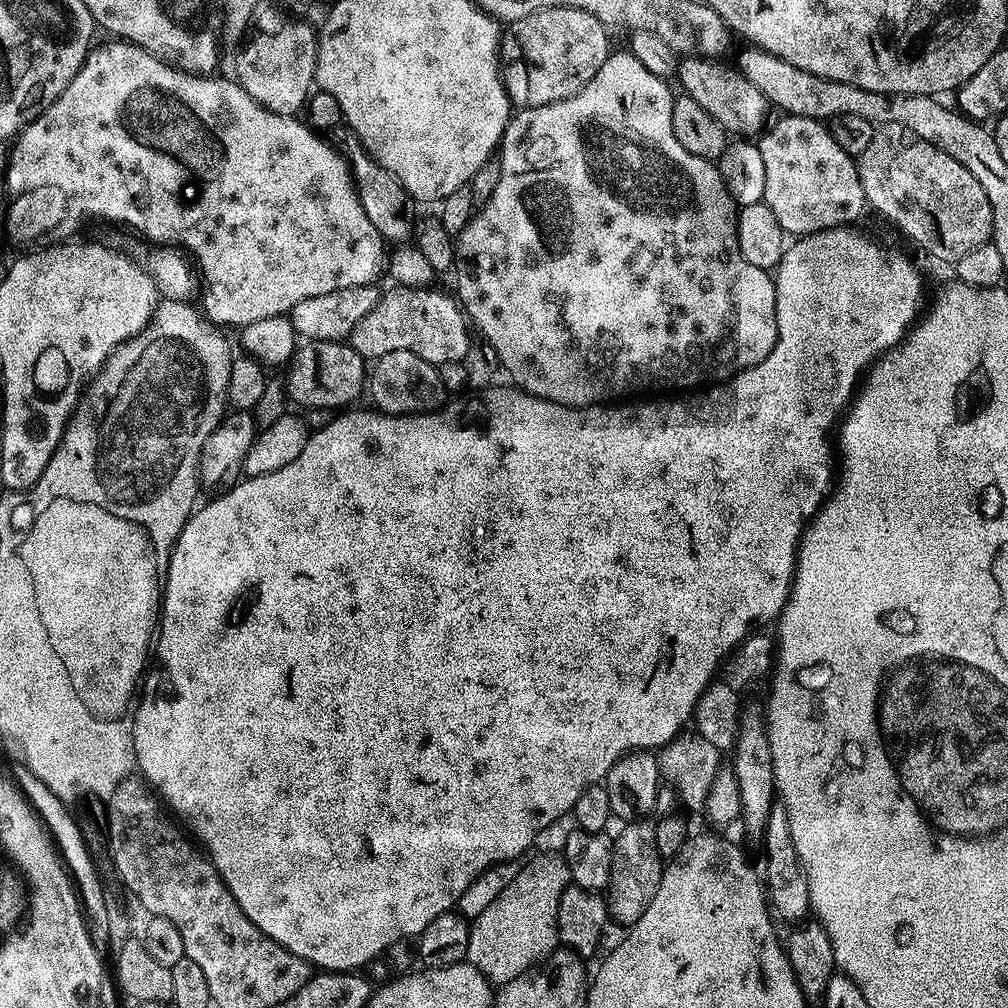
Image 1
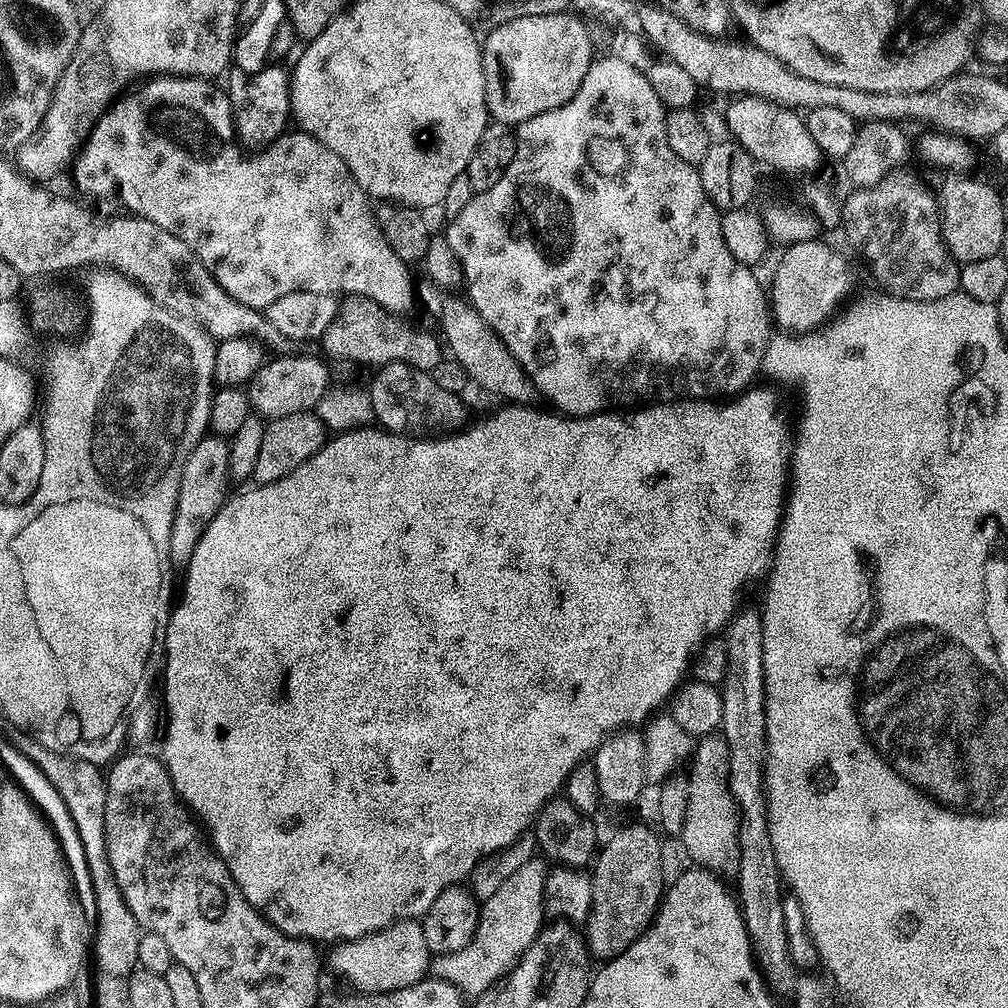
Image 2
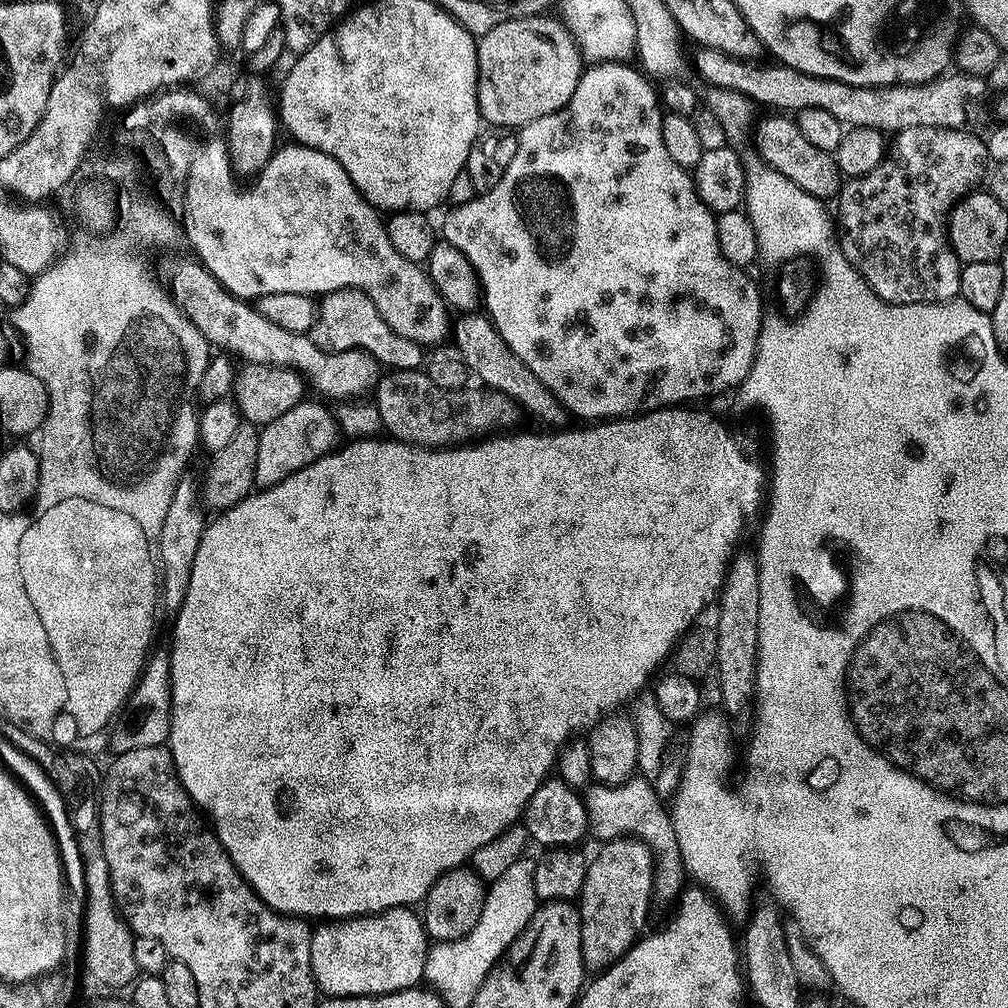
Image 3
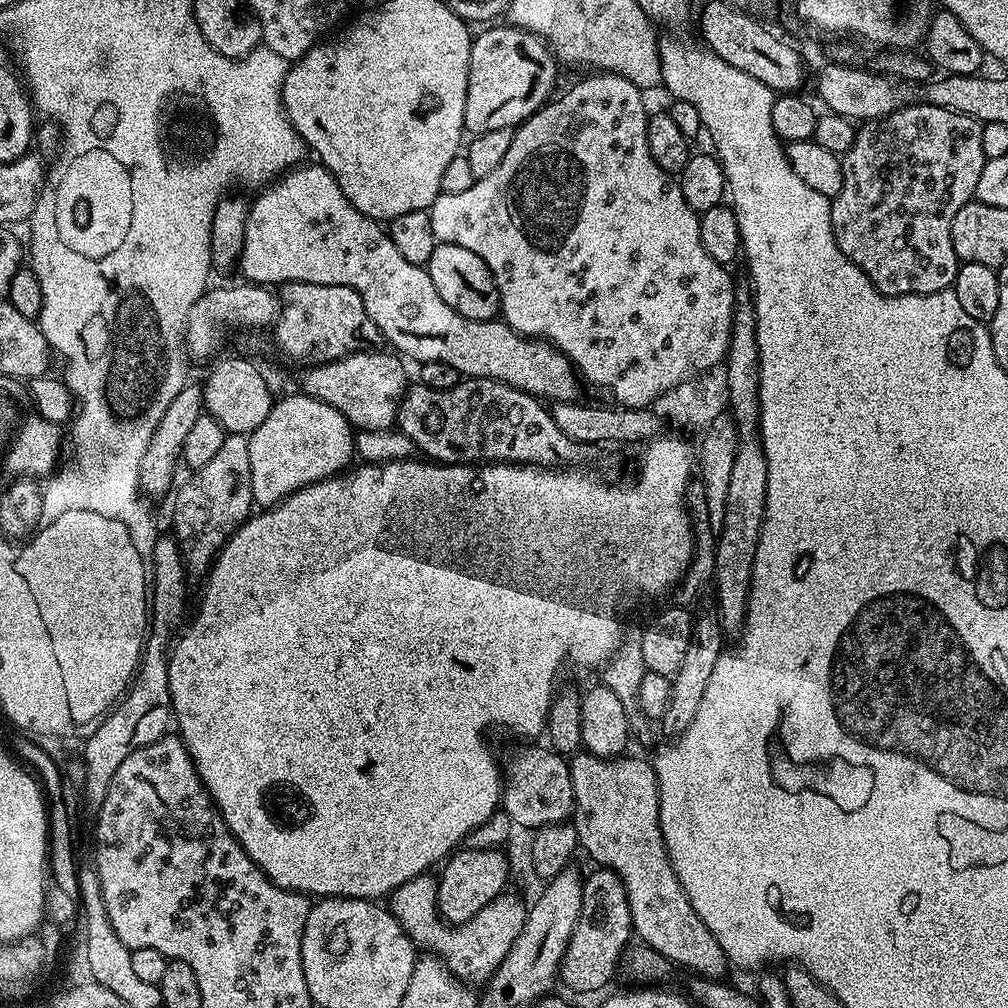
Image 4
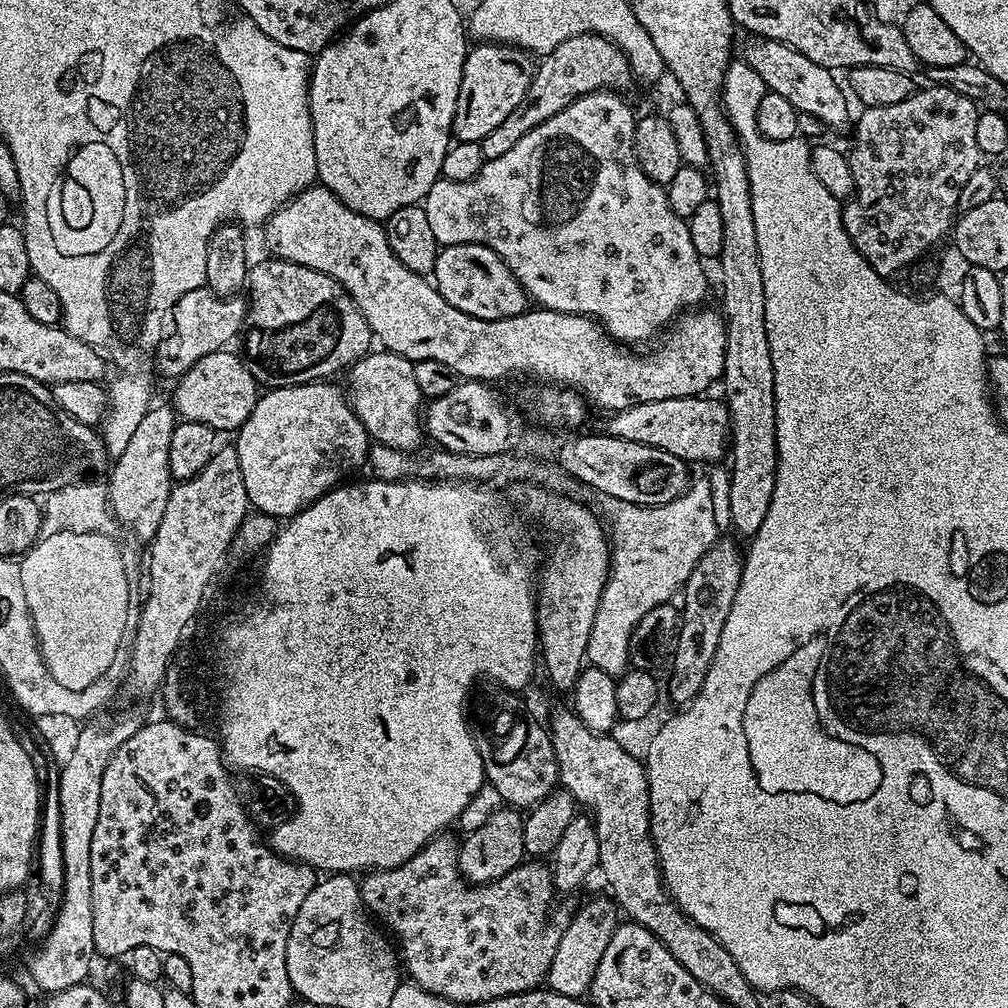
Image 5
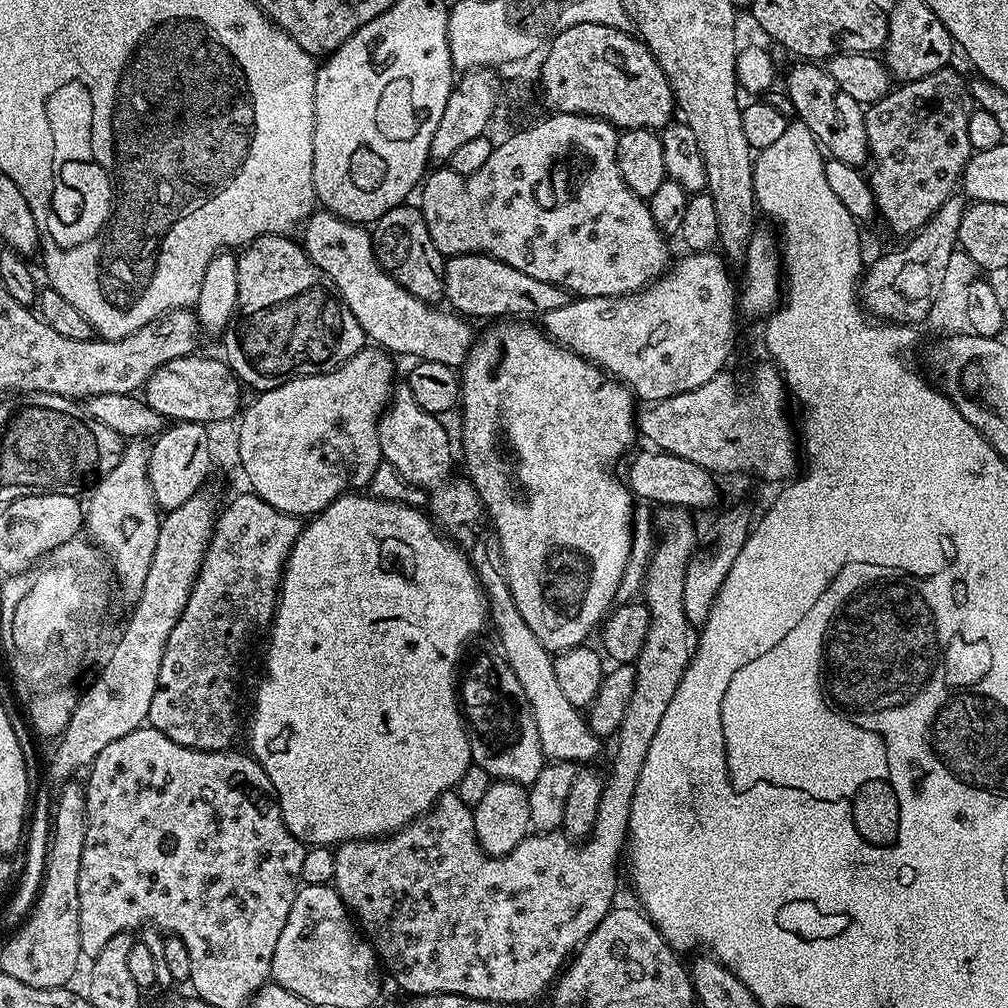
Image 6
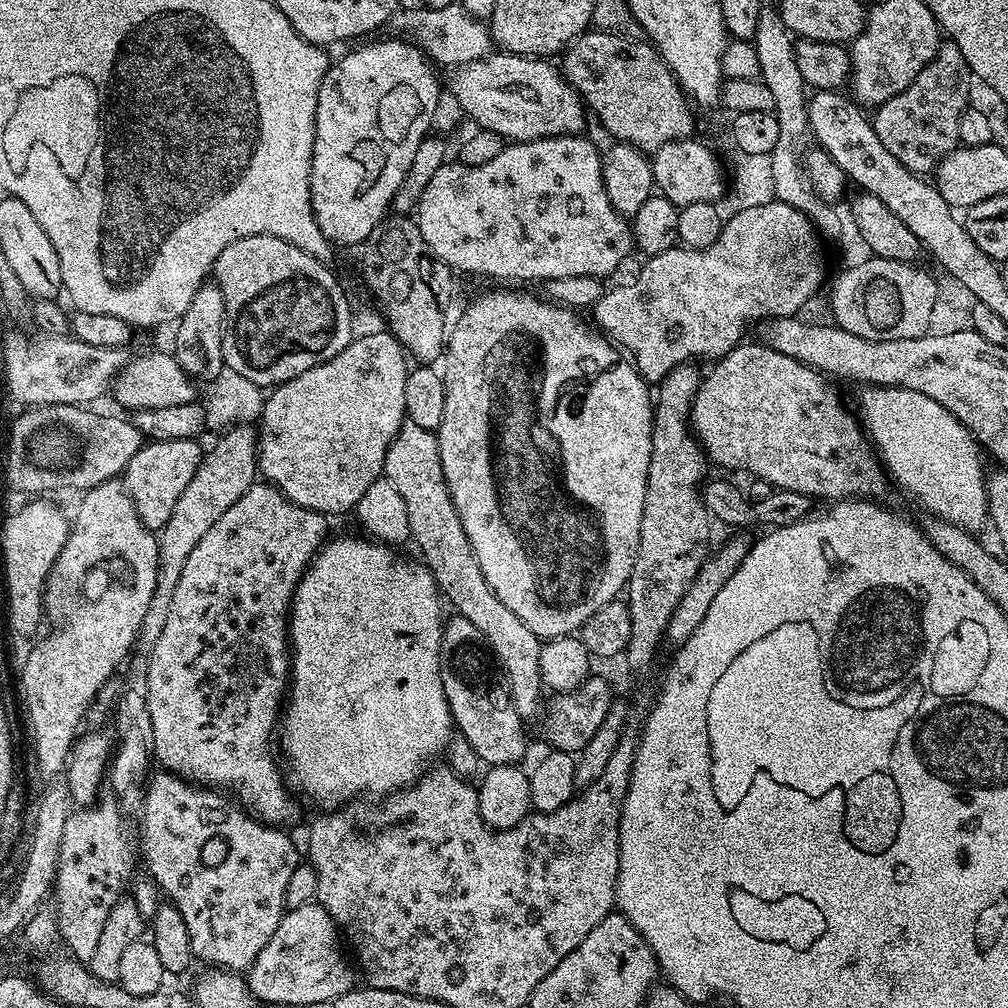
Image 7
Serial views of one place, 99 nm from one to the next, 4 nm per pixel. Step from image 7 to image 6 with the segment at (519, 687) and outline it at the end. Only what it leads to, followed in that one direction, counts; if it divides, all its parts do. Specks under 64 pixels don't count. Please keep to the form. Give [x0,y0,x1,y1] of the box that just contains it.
[376,387,601,762]

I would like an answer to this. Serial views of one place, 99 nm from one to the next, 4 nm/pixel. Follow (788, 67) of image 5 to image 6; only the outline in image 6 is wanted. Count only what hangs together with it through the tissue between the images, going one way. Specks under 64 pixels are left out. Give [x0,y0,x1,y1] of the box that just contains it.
[782,62,870,168]

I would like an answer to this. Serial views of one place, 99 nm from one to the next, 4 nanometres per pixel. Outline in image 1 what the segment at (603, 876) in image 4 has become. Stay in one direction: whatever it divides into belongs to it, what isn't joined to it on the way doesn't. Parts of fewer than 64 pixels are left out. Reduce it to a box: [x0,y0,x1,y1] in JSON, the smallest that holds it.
[604,820,664,926]

